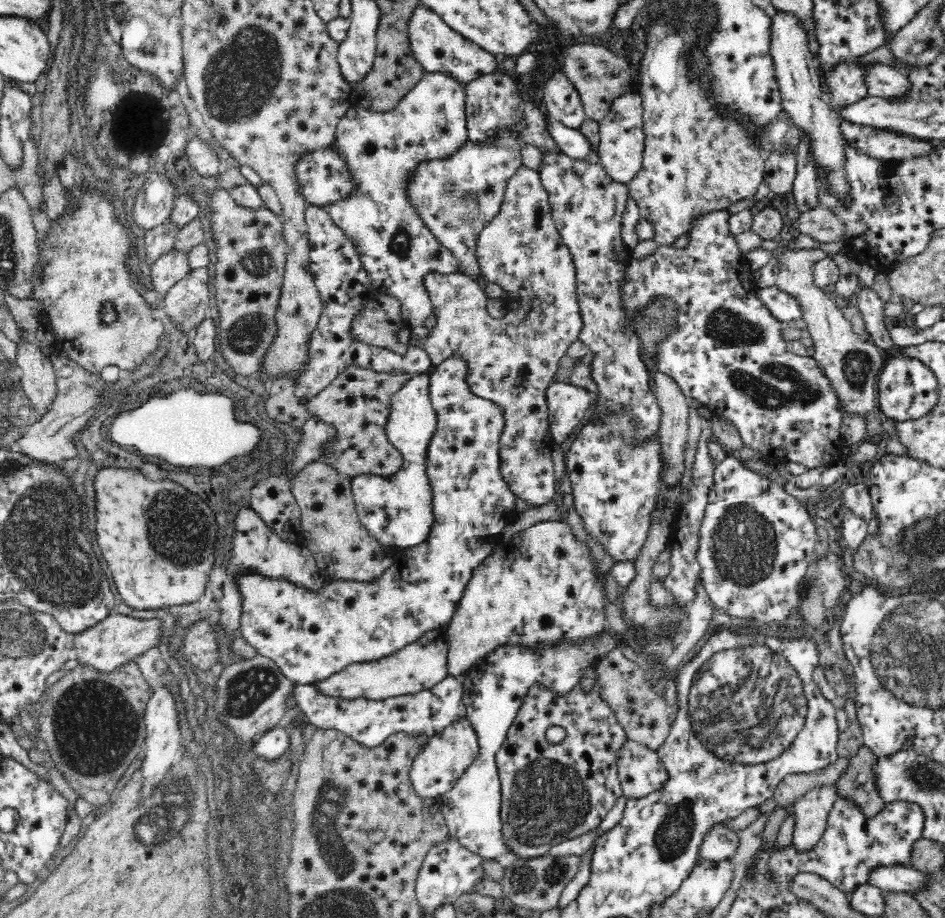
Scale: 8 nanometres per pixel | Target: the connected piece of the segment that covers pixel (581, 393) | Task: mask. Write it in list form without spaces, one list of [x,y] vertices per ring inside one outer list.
[[[571,380],[557,382],[548,388],[550,434],[558,443],[566,440],[568,435],[580,424],[588,406],[592,404],[594,393]]]

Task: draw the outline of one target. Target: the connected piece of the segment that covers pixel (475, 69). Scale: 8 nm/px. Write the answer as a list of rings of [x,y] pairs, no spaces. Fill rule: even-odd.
[[[425,2],[414,9],[409,25],[411,47],[426,71],[446,72],[468,83],[481,76],[502,72],[502,64],[498,64],[496,54],[454,30],[441,14]]]

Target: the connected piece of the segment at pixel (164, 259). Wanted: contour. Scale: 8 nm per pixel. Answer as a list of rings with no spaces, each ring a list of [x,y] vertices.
[[[170,248],[151,262],[151,280],[155,290],[165,294],[180,278],[184,278],[190,270],[188,250]]]

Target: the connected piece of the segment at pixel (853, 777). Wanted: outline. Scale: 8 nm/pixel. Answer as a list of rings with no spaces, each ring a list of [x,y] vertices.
[[[863,745],[838,781],[840,796],[856,801],[856,805],[862,808],[868,817],[878,815],[888,804],[880,795],[878,765],[879,756]]]

